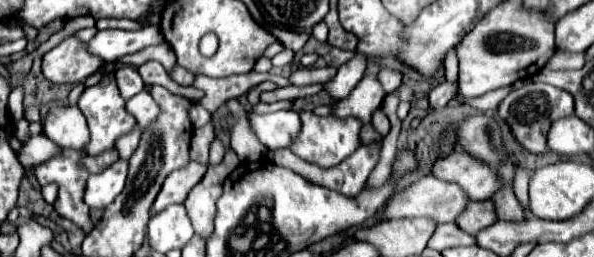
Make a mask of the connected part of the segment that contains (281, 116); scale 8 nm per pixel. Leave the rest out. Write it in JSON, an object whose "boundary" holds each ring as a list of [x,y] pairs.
{"boundary":[[[274,111],[266,115],[248,113],[248,121],[258,141],[270,151],[288,147],[300,127],[300,115],[296,111]]]}

